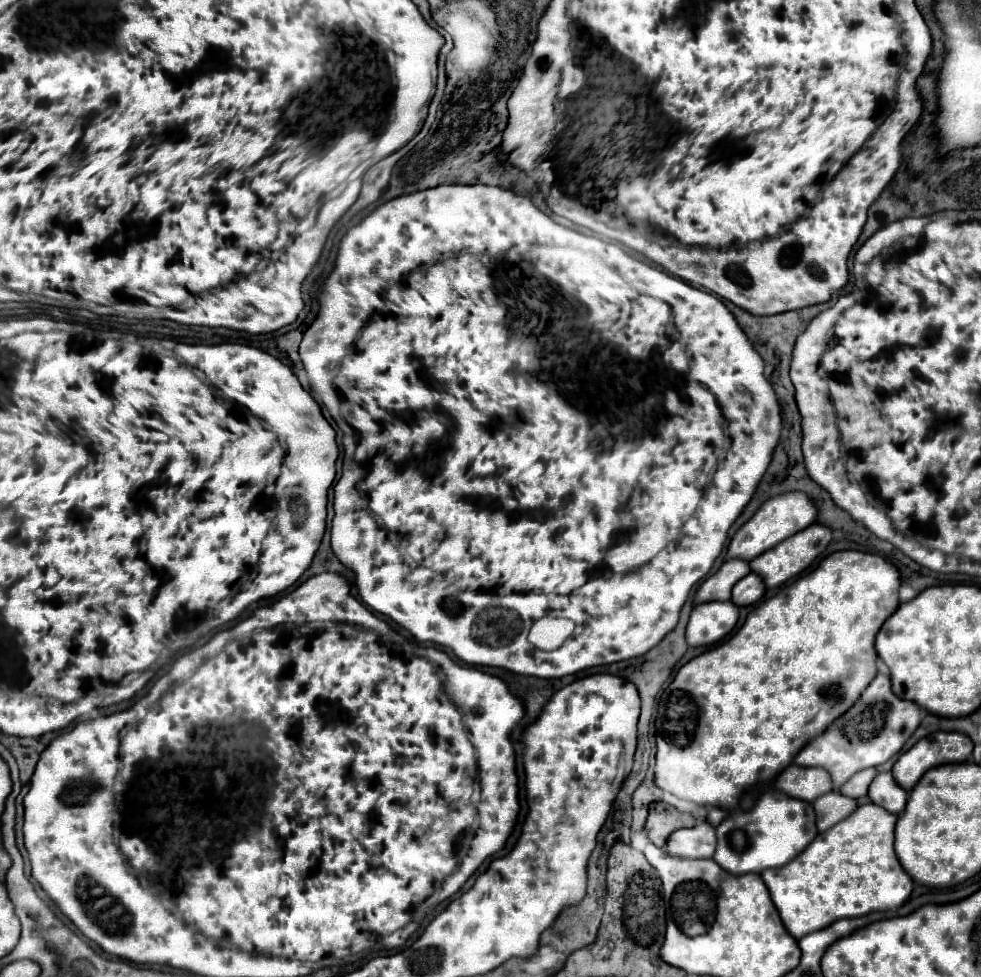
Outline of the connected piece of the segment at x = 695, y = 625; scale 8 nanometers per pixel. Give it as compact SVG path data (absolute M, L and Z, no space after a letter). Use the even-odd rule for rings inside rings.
M712 601L712 605L696 605L686 627L686 643L688 647L714 645L734 629L736 621L738 607L732 605L732 601Z

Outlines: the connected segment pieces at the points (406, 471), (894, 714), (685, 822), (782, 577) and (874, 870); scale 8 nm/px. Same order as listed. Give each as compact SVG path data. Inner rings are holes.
M442 185L442 187L434 187L434 189L428 189L428 191L418 191L418 193L412 193L412 195L402 195L402 197L396 197L396 199L392 199L392 201L388 201L388 203L384 203L384 205L380 205L380 207L376 207L376 209L374 209L374 211L372 211L372 213L370 213L370 215L368 215L368 217L366 217L366 219L362 219L362 223L358 223L358 225L356 225L356 227L352 227L352 229L350 229L350 231L348 231L348 233L346 233L346 235L344 235L344 239L342 239L342 241L340 241L340 251L338 251L338 259L336 259L336 267L334 267L334 271L332 271L332 273L330 273L330 277L328 277L328 279L326 279L326 283L324 283L324 287L322 287L322 295L320 295L320 313L318 313L318 317L316 317L316 321L314 321L314 323L312 323L312 325L310 325L310 327L308 327L308 331L306 331L306 333L304 333L304 339L302 339L302 343L300 343L300 359L302 359L302 365L304 365L304 369L306 369L306 373L308 373L308 381L310 381L310 387L312 387L312 391L314 391L314 393L318 393L318 397L320 397L320 399L322 399L322 403L324 403L324 405L326 405L326 409L328 409L328 413L330 413L330 417L332 417L332 419L334 419L334 421L336 421L336 425L338 425L338 427L340 427L340 429L342 429L342 431L344 431L344 447L346 447L346 457L344 457L344 469L342 469L342 477L340 477L340 479L338 479L338 483L336 483L336 487L334 487L334 521L332 521L332 551L334 551L334 553L336 553L336 557L338 557L338 559L340 559L340 561L342 561L342 563L344 563L344 565L346 565L346 567L350 567L350 569L352 569L352 571L354 571L354 573L356 573L356 587L358 587L358 593L360 593L360 597L362 597L362 601L364 601L364 603L366 603L366 605L368 605L368 607L370 607L370 609L372 609L372 611L376 611L376 613L382 613L382 615L386 615L386 617L390 617L390 619L394 619L394 621L396 621L396 623L398 623L398 625L402 625L402 627L404 627L404 629L408 629L408 631L410 631L410 633L412 633L412 635L414 635L414 637L416 637L416 639L418 639L418 641L422 641L422 643L424 643L424 641L432 641L432 643L438 643L438 645L442 645L442 647L450 647L450 649L452 649L452 651L454 651L454 655L456 655L456 657L458 657L458 659L462 659L462 661L466 661L466 663L468 663L468 665L488 665L488 667L502 667L502 669L508 669L508 671L514 671L514 673L520 673L520 675L534 675L534 677L544 677L544 679L560 679L560 677L566 677L566 675L572 675L572 673L578 673L578 671L582 671L582 669L588 669L588 667L594 667L594 665L608 665L608 663L616 663L616 661L622 661L622 659L630 659L630 657L638 657L638 655L644 655L644 653L646 653L646 651L650 651L650 649L652 649L652 647L656 647L656 645L658 645L658 643L660 643L660 641L662 641L662 639L664 639L664 635L666 635L666 633L670 633L670 631L672 631L672 629L674 629L674 627L676 627L676 623L678 623L678 617L680 617L680 609L682 609L682 605L684 605L684 601L686 601L686 599L688 599L688 593L690 593L690 589L692 589L692 587L694 587L694 585L696 585L696 583L698 583L698 581L700 581L700 579L702 579L702 577L704 577L704 575L706 575L706 573L708 573L708 571L710 571L710 567L712 567L712 563L714 563L714 559L716 559L716 557L718 557L718 555L720 555L720 551L722 551L722 547L724 547L724 541L726 541L726 535L728 535L728 529L730 529L730 525L732 525L732 523L734 523L734 521L736 521L736 517L738 517L738 515L740 515L740 513L742 513L742 509L744 509L744 507L746 507L746 503L748 503L748 501L750 501L750 499L752 499L752 495L754 495L754 489L756 489L756 485L758 485L758 481L760 481L760 479L762 479L762 475L764 475L764 471L766 471L766 467L768 467L768 463L770 463L770 459L772 459L772 449L774 449L774 447L776 447L776 443L778 443L778 439L780 439L780 429L782 429L782 423L780 423L780 407L778 407L778 401L776 401L776 395L774 395L774 391L772 391L772 387L770 387L770 383L768 383L768 381L766 381L766 377L764 377L764 363L762 363L762 359L760 359L760 355L758 355L758 353L756 353L756 351L754 351L754 347L752 347L752 345L750 345L750 343L748 343L748 341L746 341L746 337L744 337L744 331L742 331L742 329L740 329L740 327L736 327L736 319L734 319L734 317L732 317L732 313L730 313L730 311L729 311L729 310L728 310L728 309L726 309L726 305L724 305L724 303L723 303L723 302L722 302L722 300L721 300L721 298L719 298L719 297L718 297L718 296L716 296L716 295L712 295L712 293L706 293L706 291L702 291L702 289L696 289L696 287L692 287L692 285L689 285L689 284L688 284L688 283L686 283L686 282L685 282L685 281L682 281L682 280L681 280L681 279L679 279L679 278L676 278L676 277L675 277L675 278L674 278L674 277L673 277L673 276L672 276L672 275L664 275L664 271L658 271L658 269L654 269L654 267L650 267L650 265L646 265L646 263L642 263L642 261L638 261L638 259L634 259L634 257L633 257L633 256L632 256L632 255L630 255L630 254L628 254L628 253L624 253L624 251L623 251L623 249L622 249L622 247L620 247L620 245L618 245L618 244L617 244L617 243L615 243L615 242L610 242L610 241L606 241L606 240L603 240L603 239L602 239L602 238L601 238L601 237L602 237L602 235L598 235L598 233L594 233L594 232L593 232L593 231L592 231L592 230L590 230L590 229L588 229L588 228L586 228L586 227L584 227L584 226L580 226L580 225L578 225L578 224L575 224L575 223L573 223L573 222L572 222L572 221L570 221L570 220L568 220L568 219L565 219L565 218L563 218L563 217L558 217L558 219L557 219L557 221L556 221L556 220L555 220L555 219L554 219L554 218L553 218L553 217L550 217L550 216L549 216L549 215L546 215L546 213L544 213L544 212L542 212L542 211L540 211L540 209L536 209L536 206L535 206L535 205L534 205L534 203L533 203L533 202L532 202L532 201L530 201L530 199L528 199L528 197L520 197L520 195L517 195L517 194L516 194L516 193L512 193L512 191L506 191L506 189L500 189L500 187L486 187L486 185ZM608 265L610 265L610 267L612 267L612 269L616 269L616 271L618 271L618 275L620 275L620 277L622 277L622 279L624 279L624 281L626 281L626 283L630 283L630 285L632 285L632 287L634 287L634 289L632 289L632 287L630 287L630 285L624 285L624 281L620 281L620 277L616 277L616 273L612 273L612 269L608 269ZM722 415L724 415L724 417L726 417L726 421L728 421L728 433L730 433L730 439L732 439L732 445L730 445L730 449L728 449L728 453L727 453L727 455L726 455L726 459L724 459L724 461L723 461L723 462L721 462L721 463L720 463L720 464L719 464L719 466L718 466L718 468L717 468L717 470L716 470L716 475L713 475L713 477L712 477L712 481L710 481L710 483L708 483L708 473L710 473L710 471L712 471L712 469L714 469L714 467L716 467L716 461L718 461L718 457L716 457L716 453L720 453L720 449L722 449L722 445L724 445L724 439L726 439L726 421L724 421L724 417L722 417ZM364 439L374 439L374 445L370 445L370 455L372 455L372 457L368 457L368 461L366 461L366 463L362 463L362 465L364 465L364 467L366 467L366 471L368 471L368 473L366 473L366 477L364 477L364 481L362 481L362 483L360 483L360 485L358 485L358 489L356 489L356 469L358 469L358 467L360 467L360 463L356 463L356 459L354 459L354 453L356 453L356 443L358 443L358 441L364 441ZM576 497L580 497L580 513L572 513L572 509L576 509ZM368 509L370 509L370 511L372 511L372 513L374 513L374 515L376 515L376 517L378 517L378 519L380 519L380 521L378 521L378 525L376 525L376 521L372 521L372 513L368 513ZM542 617L560 617L560 619L570 619L570 621L572 621L572 623L574 623L574 631L572 631L572 633L570 633L570 637L568 637L568 639L566 639L566 641L564 641L564 645L562 645L562 647L560 647L560 649L552 649L552 651L550 651L550 653L546 653L546 651L544 651L544 649L536 649L536 647L534 647L534 645L532 645L532 643L530 643L530 641L528 641L528 639L526 639L526 635L530 635L530 627L532 627L532 625L534 625L534 621L538 621L538 619L542 619ZM516 619L518 619L518 620L521 620L521 625L522 625L522 627L521 627L521 628L523 628L523 630L522 630L522 631L516 631L516 629L512 629L512 628L513 628L513 626L512 626L512 625L518 625L518 623L516 623ZM507 629L508 629L508 635L510 635L510 629L512 629L512 645L510 645L510 643L505 643L505 642L503 642L503 643L501 643L501 641L500 641L500 640L498 640L498 639L499 639L499 638L500 638L500 636L502 636L502 635L506 635L506 630L507 630Z
M878 673L876 679L868 685L868 689L862 693L860 701L856 701L856 705L848 713L844 713L844 717L834 721L822 737L808 743L798 753L796 765L828 769L834 781L834 789L838 789L854 773L868 767L878 767L898 755L908 737L920 725L920 719L920 707L912 701L898 699L890 689L890 677ZM818 761L824 761L824 765L818 765Z
M654 805L650 807L646 820L647 837L654 845L661 848L664 841L668 839L668 833L680 827L692 827L692 825L696 825L696 819L690 813L682 813L666 805Z
M812 523L812 525L806 527L804 531L788 537L786 541L778 543L774 549L770 549L770 551L762 553L760 557L752 559L752 561L750 561L750 569L752 569L752 573L756 573L756 575L760 575L760 577L764 579L766 589L780 587L780 585L784 585L788 579L792 579L792 577L796 577L798 573L802 573L804 569L808 569L808 567L812 565L812 561L814 561L818 555L824 553L824 549L828 547L830 539L832 539L832 531L830 531L828 527L818 525L818 523Z
M866 803L848 819L820 833L800 857L780 869L768 869L762 879L792 937L802 939L838 919L862 917L874 911L898 909L912 893L912 879L894 855L896 815Z

